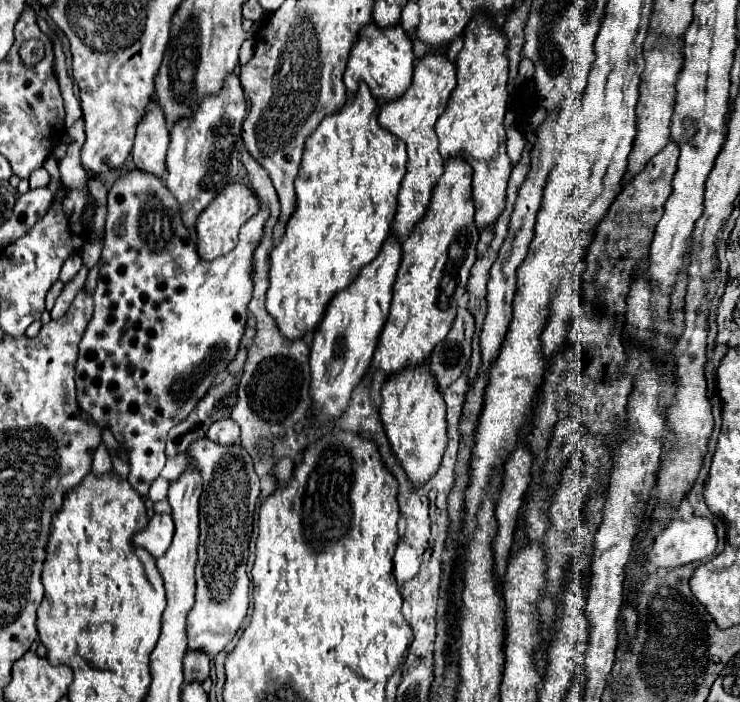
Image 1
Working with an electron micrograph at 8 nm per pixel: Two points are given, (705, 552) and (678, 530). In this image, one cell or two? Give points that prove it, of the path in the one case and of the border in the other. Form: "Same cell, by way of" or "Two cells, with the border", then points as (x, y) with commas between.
Same cell, by way of (690, 540)

